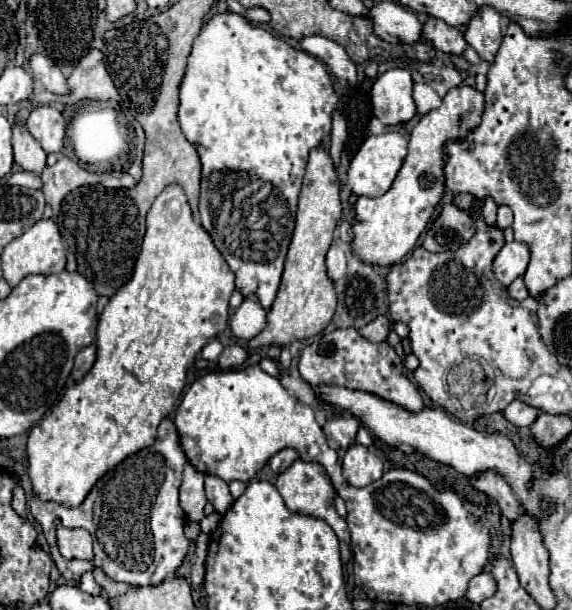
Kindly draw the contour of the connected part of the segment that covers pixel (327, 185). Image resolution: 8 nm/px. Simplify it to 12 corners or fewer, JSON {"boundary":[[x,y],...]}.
{"boundary":[[313,149],[277,297],[249,349],[321,333],[335,313],[325,255],[337,173]]}

